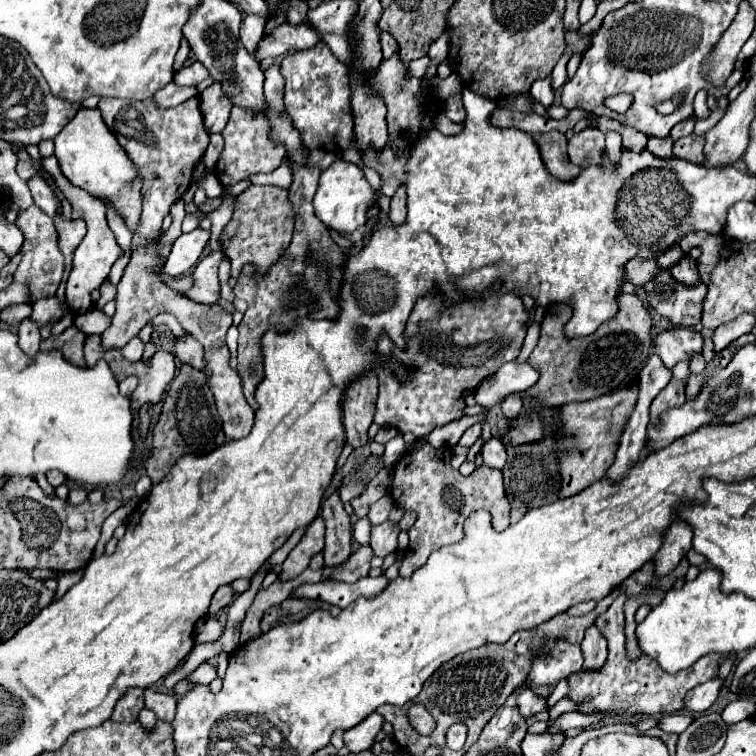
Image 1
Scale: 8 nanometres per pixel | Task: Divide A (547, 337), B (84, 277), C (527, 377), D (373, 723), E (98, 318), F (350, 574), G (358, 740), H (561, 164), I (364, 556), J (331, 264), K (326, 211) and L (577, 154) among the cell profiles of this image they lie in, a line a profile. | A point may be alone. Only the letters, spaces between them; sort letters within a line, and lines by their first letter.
A
B
C
D G
E
F I
H
J
K
L

